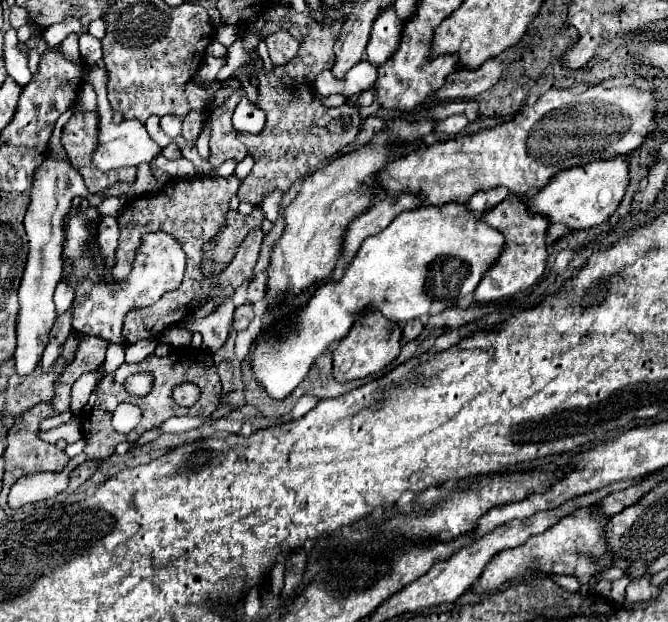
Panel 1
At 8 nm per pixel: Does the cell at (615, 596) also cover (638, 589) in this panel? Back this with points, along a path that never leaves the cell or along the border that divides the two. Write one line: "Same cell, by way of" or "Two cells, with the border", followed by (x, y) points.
Two cells, with the border (622, 606), (626, 597), (626, 588), (628, 587), (628, 584), (630, 584), (630, 582), (632, 582), (632, 580), (634, 579)

